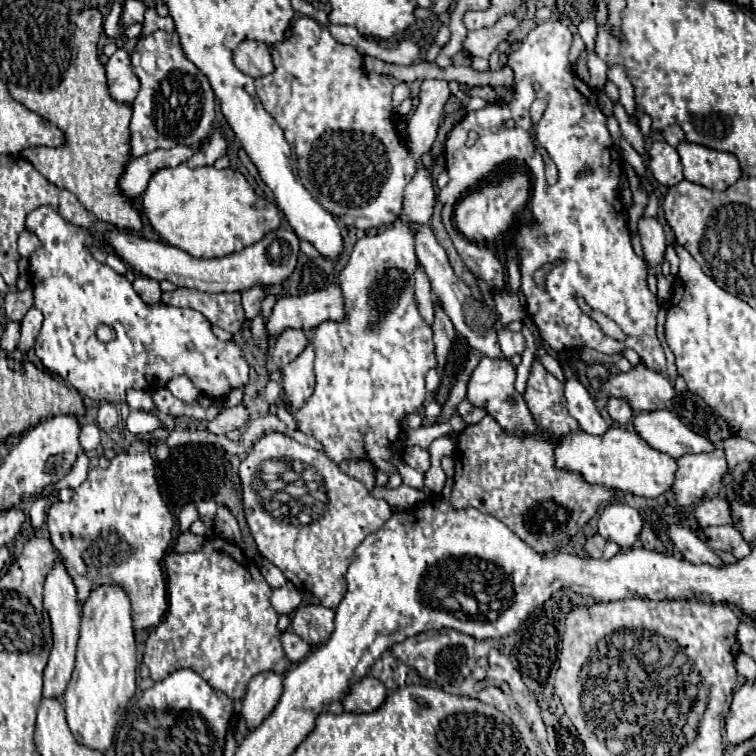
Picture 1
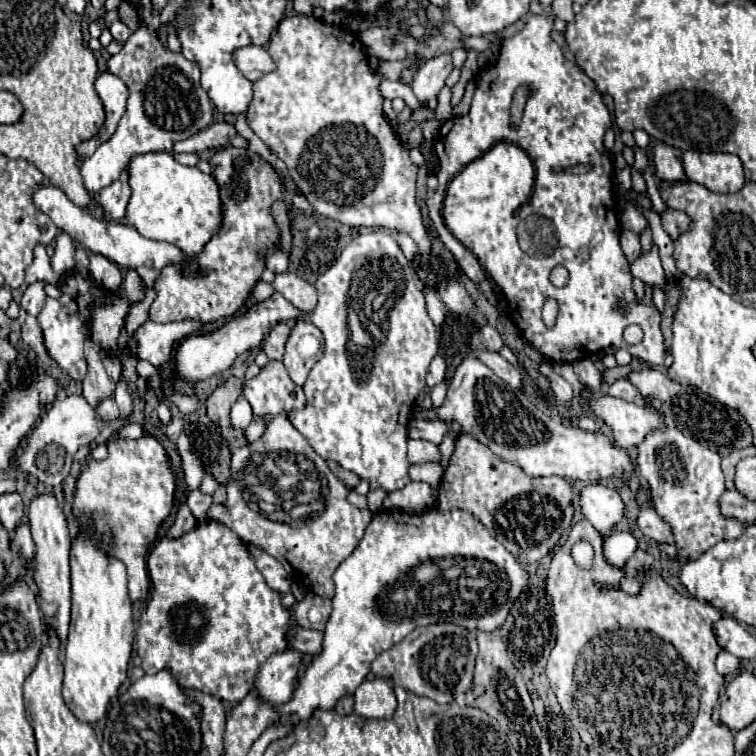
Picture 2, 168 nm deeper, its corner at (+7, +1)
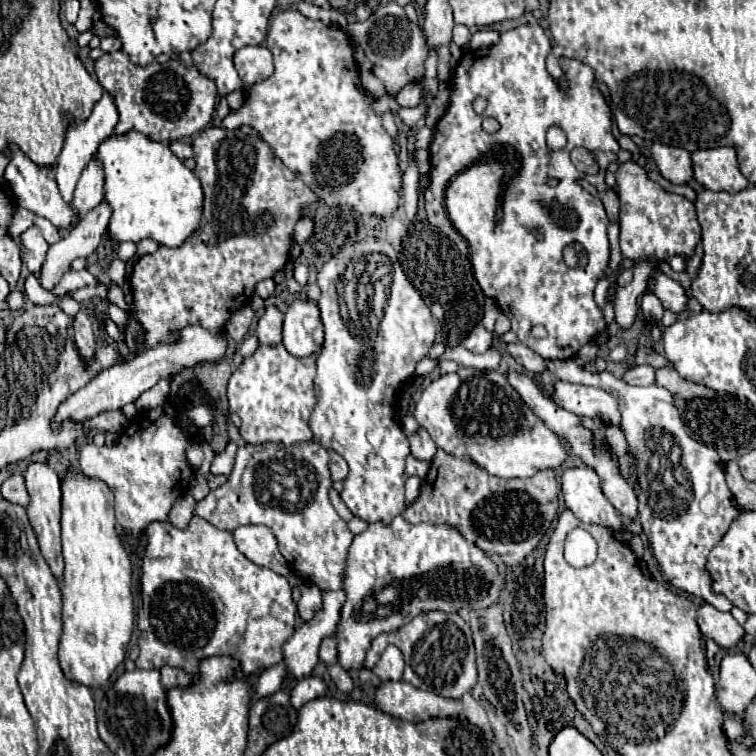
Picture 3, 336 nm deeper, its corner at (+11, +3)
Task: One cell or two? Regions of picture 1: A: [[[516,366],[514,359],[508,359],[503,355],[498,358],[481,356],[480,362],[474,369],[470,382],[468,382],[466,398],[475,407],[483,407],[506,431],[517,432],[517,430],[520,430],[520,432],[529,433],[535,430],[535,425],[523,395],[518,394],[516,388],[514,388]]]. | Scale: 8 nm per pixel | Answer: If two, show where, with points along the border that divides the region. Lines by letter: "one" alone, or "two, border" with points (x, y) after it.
A: one

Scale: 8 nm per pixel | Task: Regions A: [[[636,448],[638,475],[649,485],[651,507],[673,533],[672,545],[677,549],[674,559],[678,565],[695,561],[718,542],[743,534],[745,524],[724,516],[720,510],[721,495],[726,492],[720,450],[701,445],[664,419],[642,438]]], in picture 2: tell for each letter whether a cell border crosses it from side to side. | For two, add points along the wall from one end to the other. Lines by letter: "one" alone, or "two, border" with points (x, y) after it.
A: one

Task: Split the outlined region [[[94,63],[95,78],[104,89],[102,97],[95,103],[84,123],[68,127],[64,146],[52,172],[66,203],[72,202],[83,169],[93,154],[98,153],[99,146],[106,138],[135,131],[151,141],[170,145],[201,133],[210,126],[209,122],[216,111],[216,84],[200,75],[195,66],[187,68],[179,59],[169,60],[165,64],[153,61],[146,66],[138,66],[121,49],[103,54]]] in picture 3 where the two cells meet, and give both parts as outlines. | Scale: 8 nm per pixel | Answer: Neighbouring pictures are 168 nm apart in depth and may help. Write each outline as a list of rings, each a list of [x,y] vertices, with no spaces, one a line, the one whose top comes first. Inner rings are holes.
[[[123,49],[105,53],[94,63],[95,78],[104,91],[113,96],[119,112],[119,121],[112,136],[135,131],[151,141],[170,145],[189,140],[210,126],[209,122],[216,111],[217,88],[213,81],[200,75],[195,66],[187,68],[179,59],[169,60],[165,64],[153,61],[146,66],[138,66]]]
[[[103,91],[102,97],[95,103],[93,111],[84,123],[78,125],[71,124],[66,131],[64,146],[59,154],[56,167],[53,168],[53,177],[58,184],[61,197],[66,203],[71,203],[74,195],[77,181],[81,177],[83,169],[91,161],[93,154],[98,153],[99,146],[106,138],[110,138],[117,122],[119,121],[119,112],[113,96],[109,92]]]

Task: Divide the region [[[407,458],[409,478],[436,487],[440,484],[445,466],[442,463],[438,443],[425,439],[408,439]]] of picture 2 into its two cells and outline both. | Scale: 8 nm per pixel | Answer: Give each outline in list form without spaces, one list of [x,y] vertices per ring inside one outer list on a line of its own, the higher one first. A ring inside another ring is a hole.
[[[408,439],[407,458],[410,465],[419,465],[426,462],[442,463],[438,443],[425,439]]]
[[[426,462],[419,465],[410,465],[408,475],[413,481],[421,481],[436,487],[440,484],[445,466],[437,462]]]

